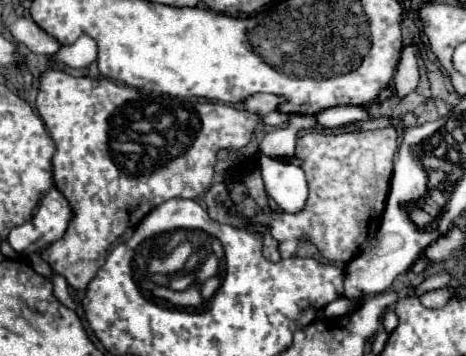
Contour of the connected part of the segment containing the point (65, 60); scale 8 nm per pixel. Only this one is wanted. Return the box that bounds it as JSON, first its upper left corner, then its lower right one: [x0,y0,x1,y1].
[50,35,98,69]

